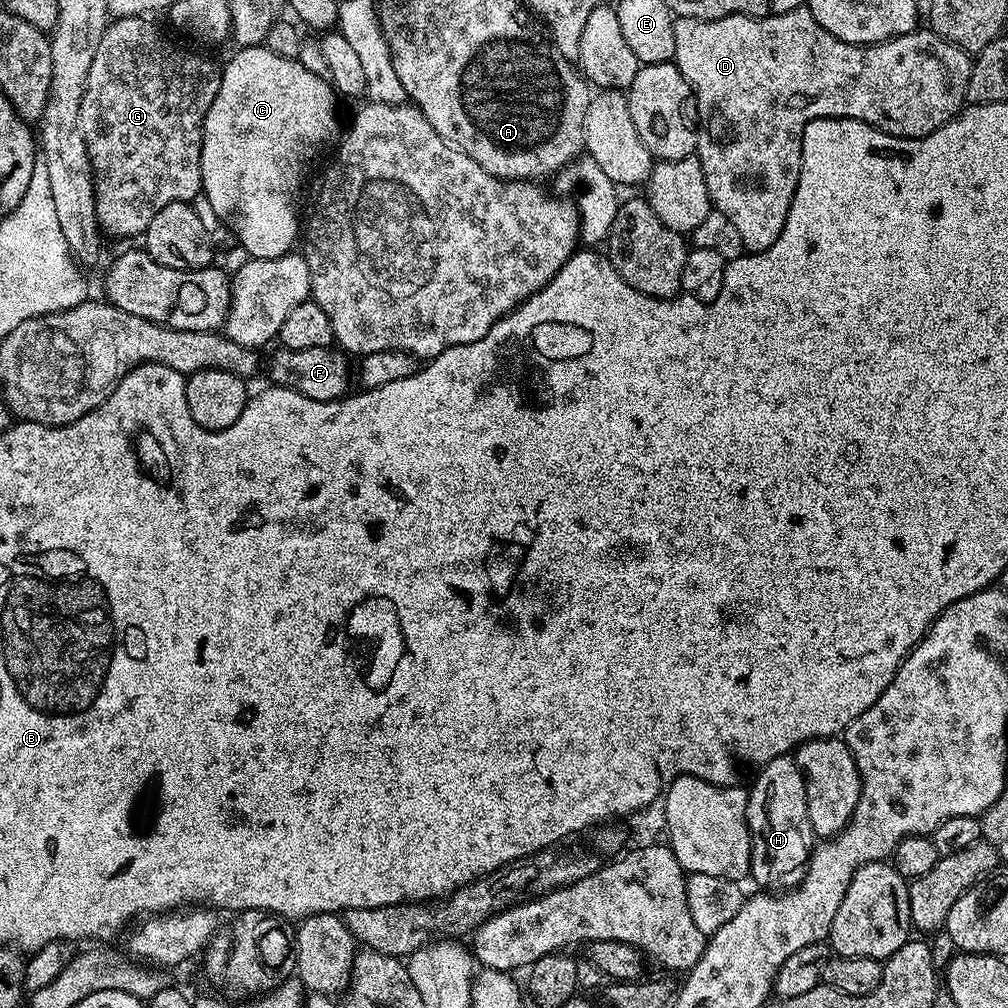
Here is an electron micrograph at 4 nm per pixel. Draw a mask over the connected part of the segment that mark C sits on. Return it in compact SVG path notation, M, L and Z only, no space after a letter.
M267 46L240 48L229 58L228 65L226 63L223 65L218 94L204 119L204 137L202 138L202 154L200 155L200 186L206 198L210 200L214 213L218 214L218 218L224 220L226 226L234 232L237 245L245 247L251 259L278 258L289 255L293 251L292 243L295 240L297 243L298 233L302 228L302 220L296 217L296 199L300 196L300 183L304 180L304 171L307 170L308 163L323 148L330 147L329 149L331 149L337 143L342 132L342 124L340 128L339 122L336 121L336 100L338 101L337 93L327 79L306 70L297 59L291 60L290 58L282 58L282 54L274 54Z

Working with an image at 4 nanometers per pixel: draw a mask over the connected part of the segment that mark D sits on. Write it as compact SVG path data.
M807 6L795 8L786 14L777 16L723 16L717 20L695 20L689 16L676 16L672 25L674 26L674 50L676 51L674 63L694 93L694 112L698 117L698 135L694 154L700 160L702 174L706 178L706 190L712 199L713 209L726 214L726 218L730 218L730 223L738 229L738 235L742 238L745 249L752 254L766 250L775 242L778 234L782 234L782 226L788 217L800 177L802 150L804 149L802 134L811 120L825 120L827 116L839 116L841 120L861 120L891 136L913 140L928 136L946 122L953 120L966 104L973 57L958 46L943 40L937 32L924 26L917 27L916 31L910 34L896 36L881 44L851 44L834 38L834 34L818 26L814 14L810 14Z

